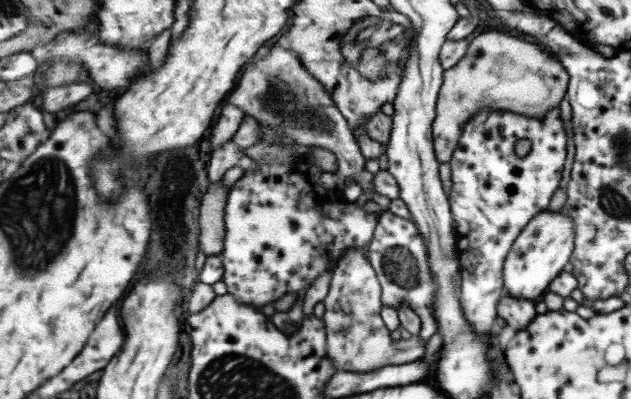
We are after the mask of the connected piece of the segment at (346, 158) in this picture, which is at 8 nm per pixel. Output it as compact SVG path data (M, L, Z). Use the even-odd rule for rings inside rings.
M274 43L265 56L241 75L238 89L234 89L230 103L236 103L246 115L254 116L268 127L286 133L290 141L334 152L339 161L338 172L322 174L322 183L330 190L343 192L344 185L350 179L356 181L364 191L374 187L374 174L366 171L367 159L348 124L349 119L340 111L336 100L332 98L332 92L326 90L324 84L308 72L303 61L292 51Z

